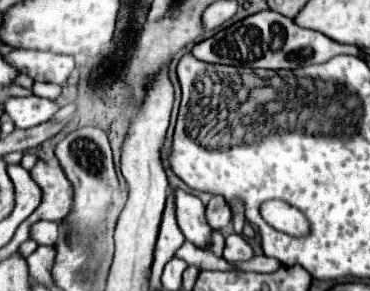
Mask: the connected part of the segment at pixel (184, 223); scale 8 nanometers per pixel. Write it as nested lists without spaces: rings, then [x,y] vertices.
[[[176,190],[176,218],[188,242],[202,250],[210,248],[212,228],[206,222],[206,208],[196,196]]]

